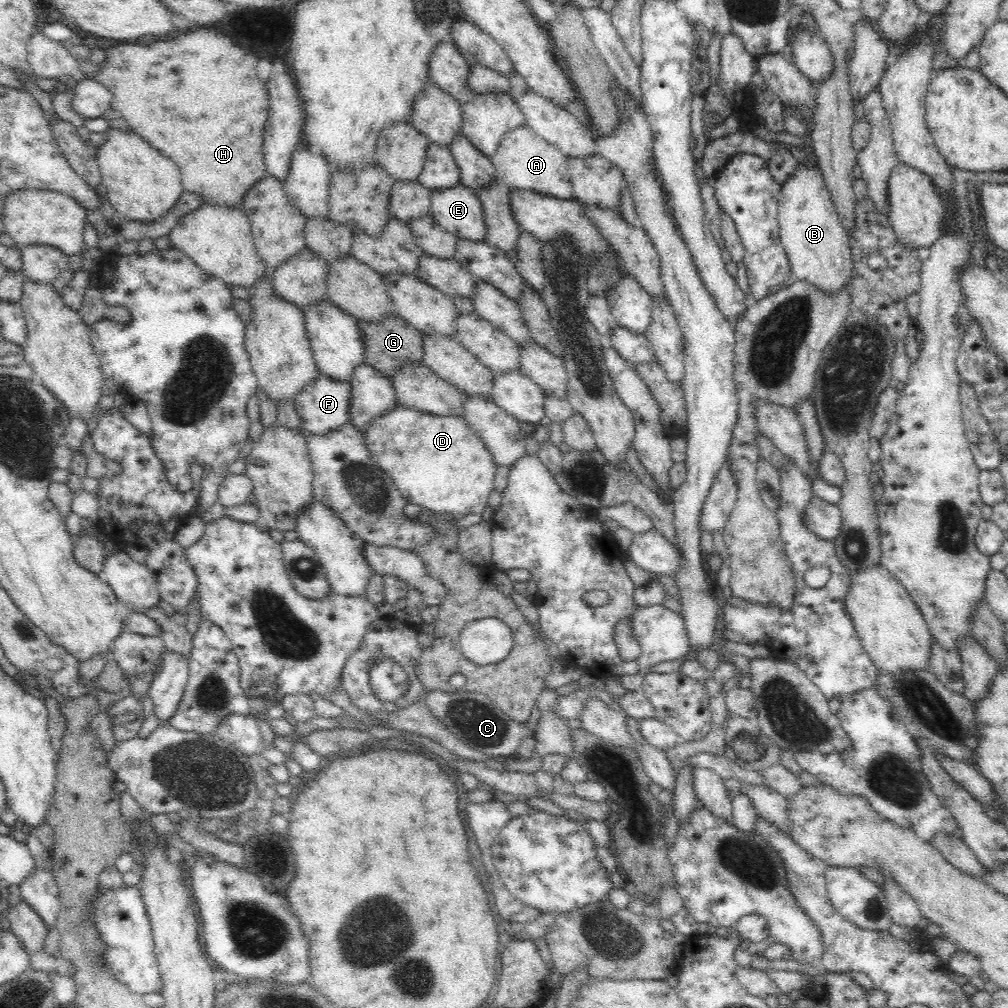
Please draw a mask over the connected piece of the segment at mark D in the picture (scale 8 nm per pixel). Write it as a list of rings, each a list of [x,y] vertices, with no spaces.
[[[398,406],[374,419],[363,437],[377,465],[389,474],[408,503],[418,504],[423,510],[435,514],[454,514],[457,517],[481,514],[488,507],[490,493],[495,489],[498,464],[464,417],[434,416]]]

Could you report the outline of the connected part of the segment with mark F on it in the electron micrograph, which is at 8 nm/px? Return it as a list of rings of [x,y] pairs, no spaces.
[[[319,374],[295,396],[301,427],[308,434],[320,436],[350,423],[350,399],[350,382],[334,381]]]

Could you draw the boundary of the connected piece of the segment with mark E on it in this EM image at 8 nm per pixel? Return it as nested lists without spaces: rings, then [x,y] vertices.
[[[461,182],[443,191],[432,191],[430,212],[438,226],[458,239],[484,241],[486,238],[481,200]]]

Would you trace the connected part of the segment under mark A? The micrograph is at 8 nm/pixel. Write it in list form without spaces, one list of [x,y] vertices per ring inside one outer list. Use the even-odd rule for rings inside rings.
[[[526,124],[508,131],[491,156],[496,177],[510,190],[529,190],[559,199],[572,199],[573,186],[569,178],[567,158],[554,145],[544,141]]]

